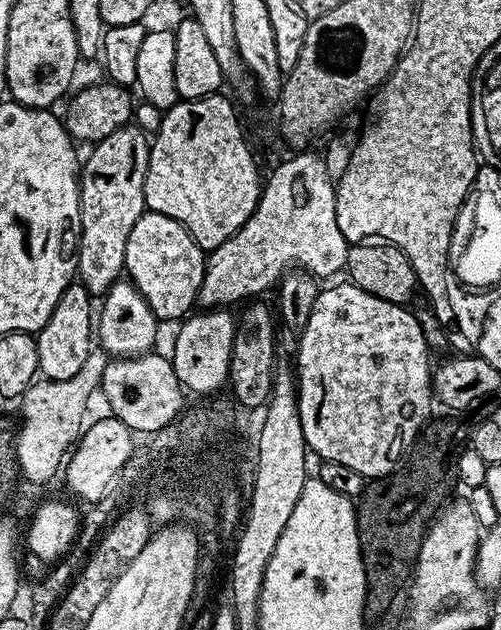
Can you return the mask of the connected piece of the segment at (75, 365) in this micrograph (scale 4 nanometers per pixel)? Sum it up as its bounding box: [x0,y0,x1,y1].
[36,285,94,382]

